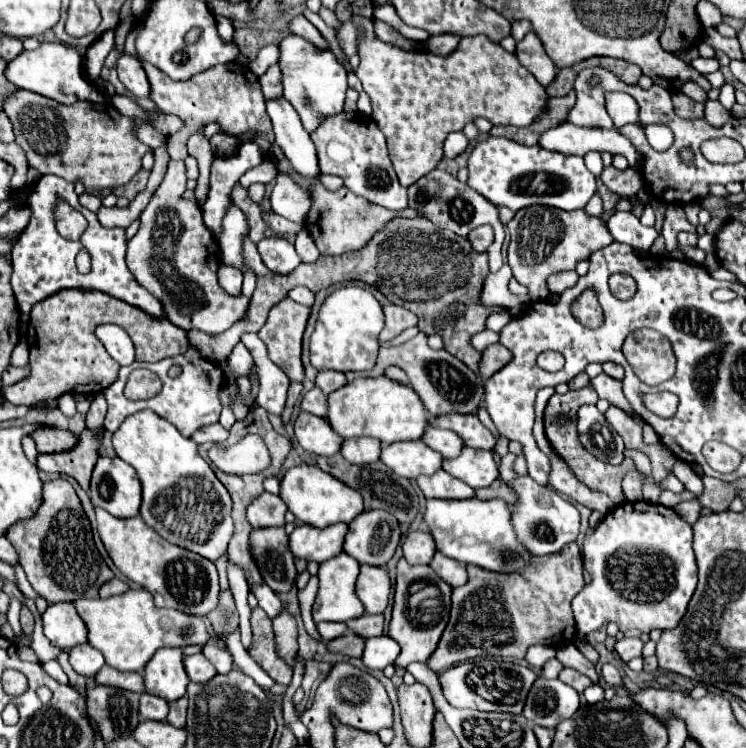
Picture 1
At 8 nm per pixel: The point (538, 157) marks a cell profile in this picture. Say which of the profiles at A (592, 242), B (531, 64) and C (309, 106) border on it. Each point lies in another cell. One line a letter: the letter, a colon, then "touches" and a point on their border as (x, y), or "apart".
A: touches (549, 206)
B: apart
C: apart

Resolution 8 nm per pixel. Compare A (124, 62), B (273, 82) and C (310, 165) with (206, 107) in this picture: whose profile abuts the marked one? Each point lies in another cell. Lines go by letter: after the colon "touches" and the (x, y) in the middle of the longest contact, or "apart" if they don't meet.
A: touches (142, 69)
B: touches (261, 88)
C: touches (267, 115)

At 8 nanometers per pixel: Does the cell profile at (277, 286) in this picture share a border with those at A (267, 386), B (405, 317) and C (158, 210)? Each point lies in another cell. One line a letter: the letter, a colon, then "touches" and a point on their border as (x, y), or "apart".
A: touches (247, 332)
B: touches (407, 309)
C: touches (228, 328)

